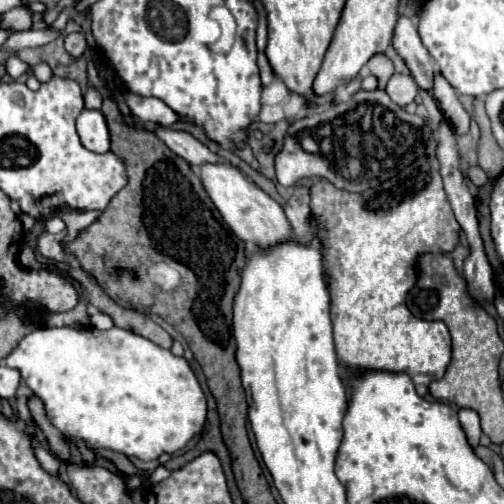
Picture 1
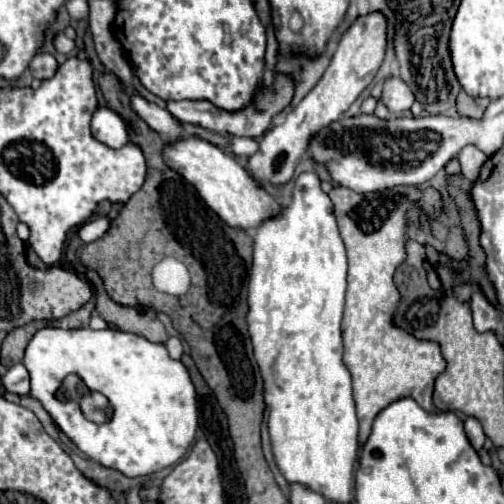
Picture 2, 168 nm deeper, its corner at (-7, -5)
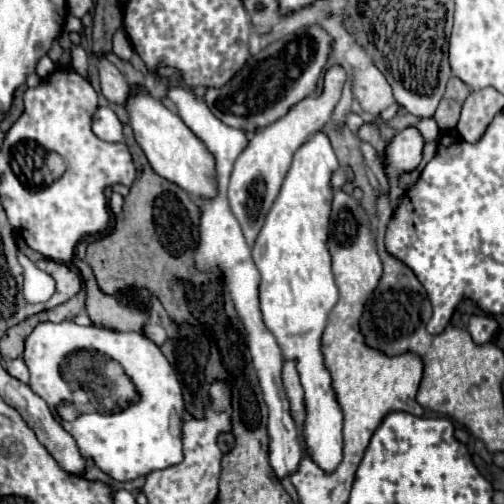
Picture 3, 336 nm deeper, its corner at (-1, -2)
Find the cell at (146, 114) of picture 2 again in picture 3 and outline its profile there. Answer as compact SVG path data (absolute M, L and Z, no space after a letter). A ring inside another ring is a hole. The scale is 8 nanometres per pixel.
M107 58L97 60L97 70L99 70L99 78L101 78L103 96L113 104L125 106L129 96L133 96L133 90L125 82L123 74Z

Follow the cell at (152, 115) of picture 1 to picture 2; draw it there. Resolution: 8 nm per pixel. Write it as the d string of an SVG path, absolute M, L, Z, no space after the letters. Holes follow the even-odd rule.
M273 73L273 79L267 85L261 85L257 87L251 103L239 111L225 111L225 109L219 109L215 107L213 103L201 99L201 101L169 101L167 103L167 111L177 117L179 121L185 121L185 123L195 123L195 125L201 125L205 129L211 129L215 133L231 133L235 137L261 137L269 125L271 125L271 119L281 113L285 107L291 105L291 99L295 95L295 79L287 73Z

